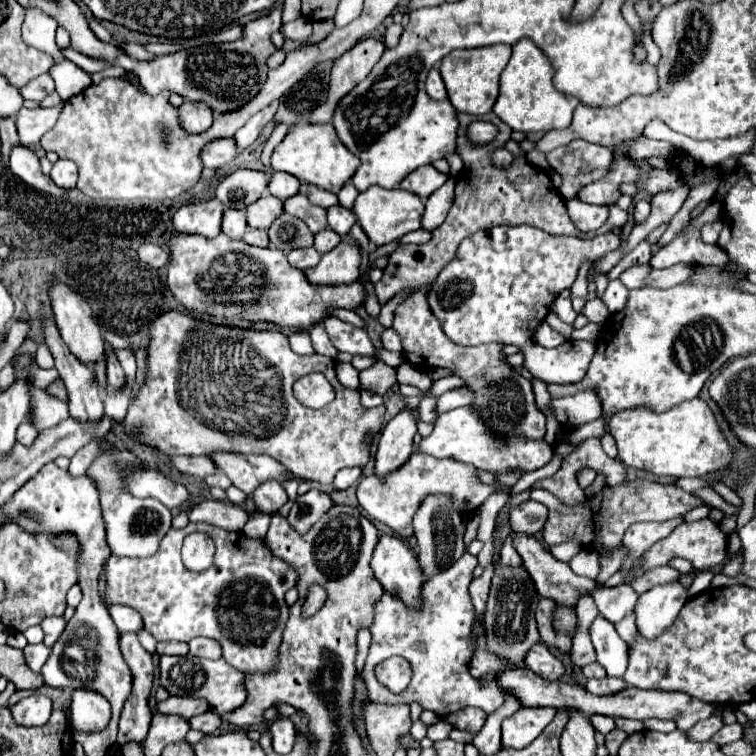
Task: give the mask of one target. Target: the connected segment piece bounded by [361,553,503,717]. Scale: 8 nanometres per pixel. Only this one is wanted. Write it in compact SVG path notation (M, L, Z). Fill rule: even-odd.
M467 553L449 571L433 577L431 581L426 581L422 596L424 604L419 610L406 607L405 603L393 593L383 593L381 601L377 603L375 621L371 625L373 641L369 657L361 671L361 679L367 687L367 695L371 697L371 701L381 703L417 701L423 709L429 709L439 717L445 717L467 705L479 707L489 715L503 703L503 695L497 689L497 685L493 685L493 681L487 687L481 687L479 681L469 675L469 659L471 659L469 635L473 621L473 605L467 587L473 579L471 571L475 569L475 565L477 557ZM393 655L409 659L413 667L413 679L409 687L399 694L392 694L373 675L375 665Z

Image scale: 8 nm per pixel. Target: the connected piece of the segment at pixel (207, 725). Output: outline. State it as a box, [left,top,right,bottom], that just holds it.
[189,711,223,733]

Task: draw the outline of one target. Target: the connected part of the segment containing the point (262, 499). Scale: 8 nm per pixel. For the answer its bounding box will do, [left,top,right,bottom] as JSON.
[255,481,287,515]

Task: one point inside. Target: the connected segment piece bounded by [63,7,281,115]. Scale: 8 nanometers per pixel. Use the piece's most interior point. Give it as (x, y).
(225, 76)

